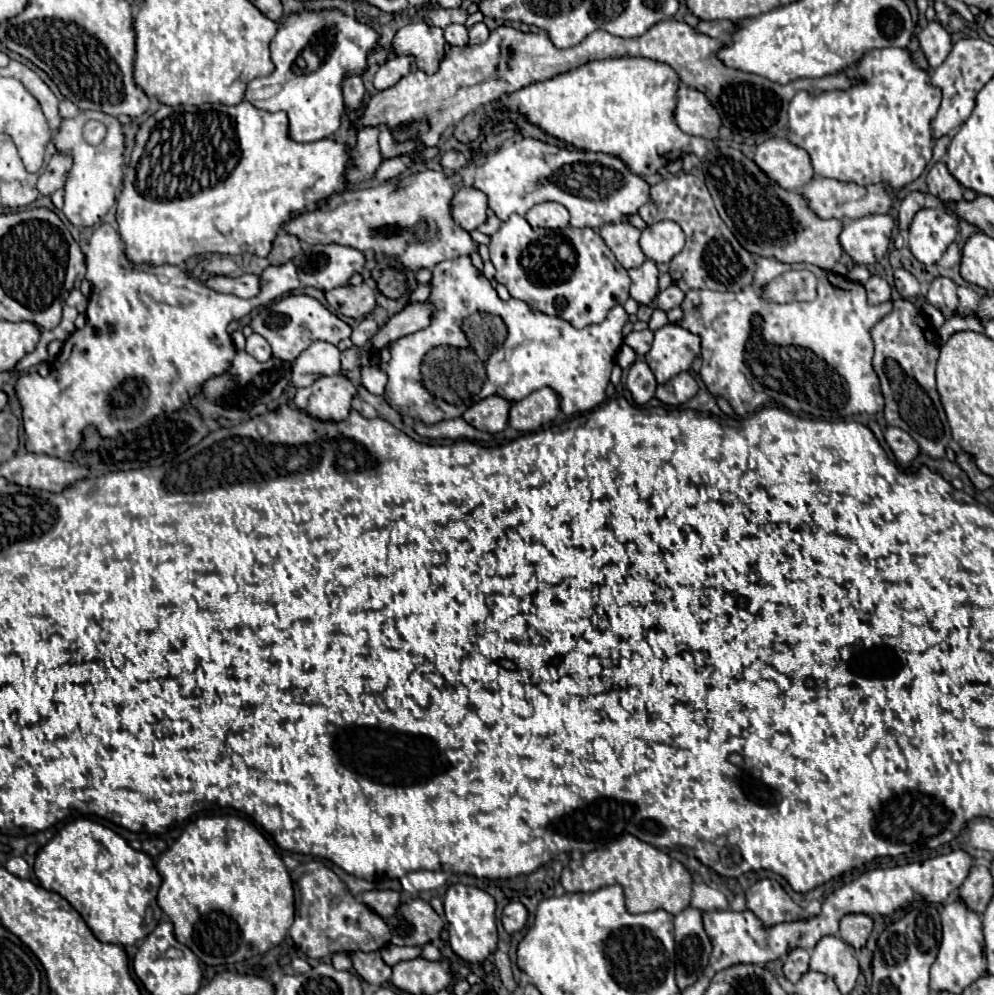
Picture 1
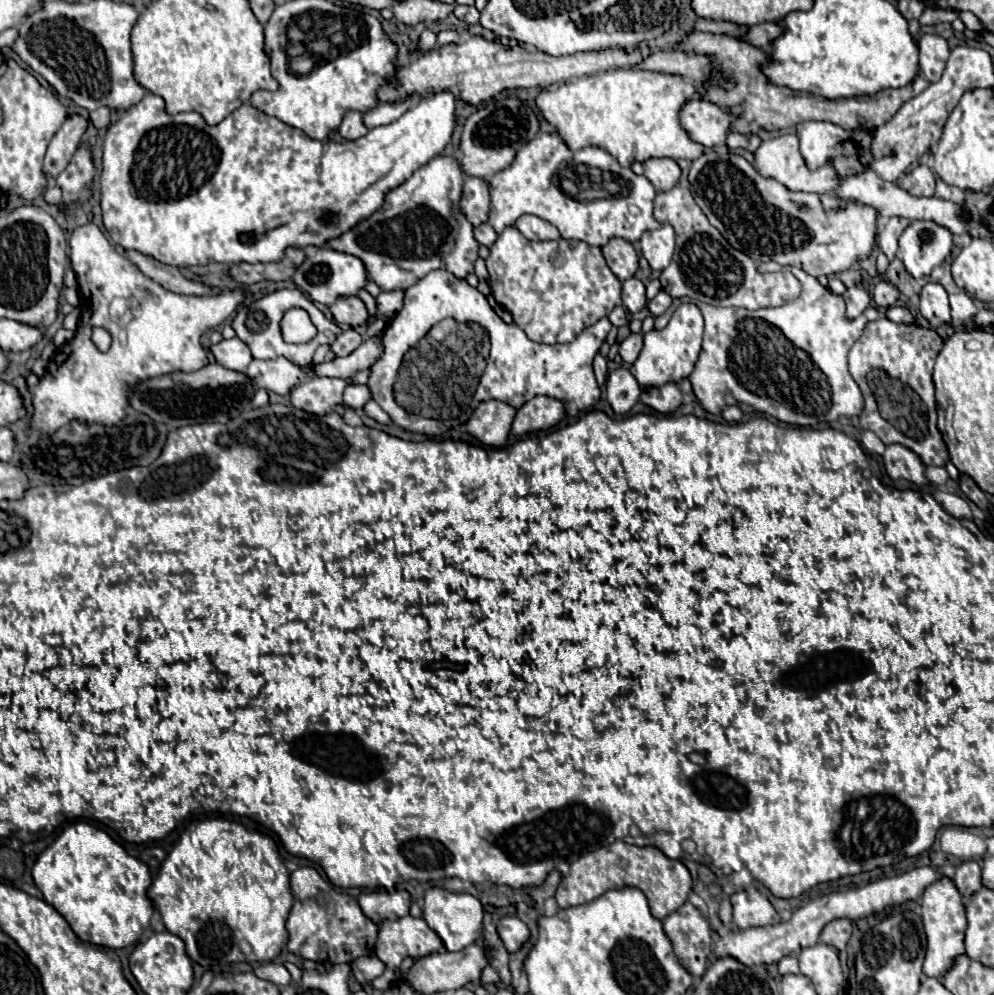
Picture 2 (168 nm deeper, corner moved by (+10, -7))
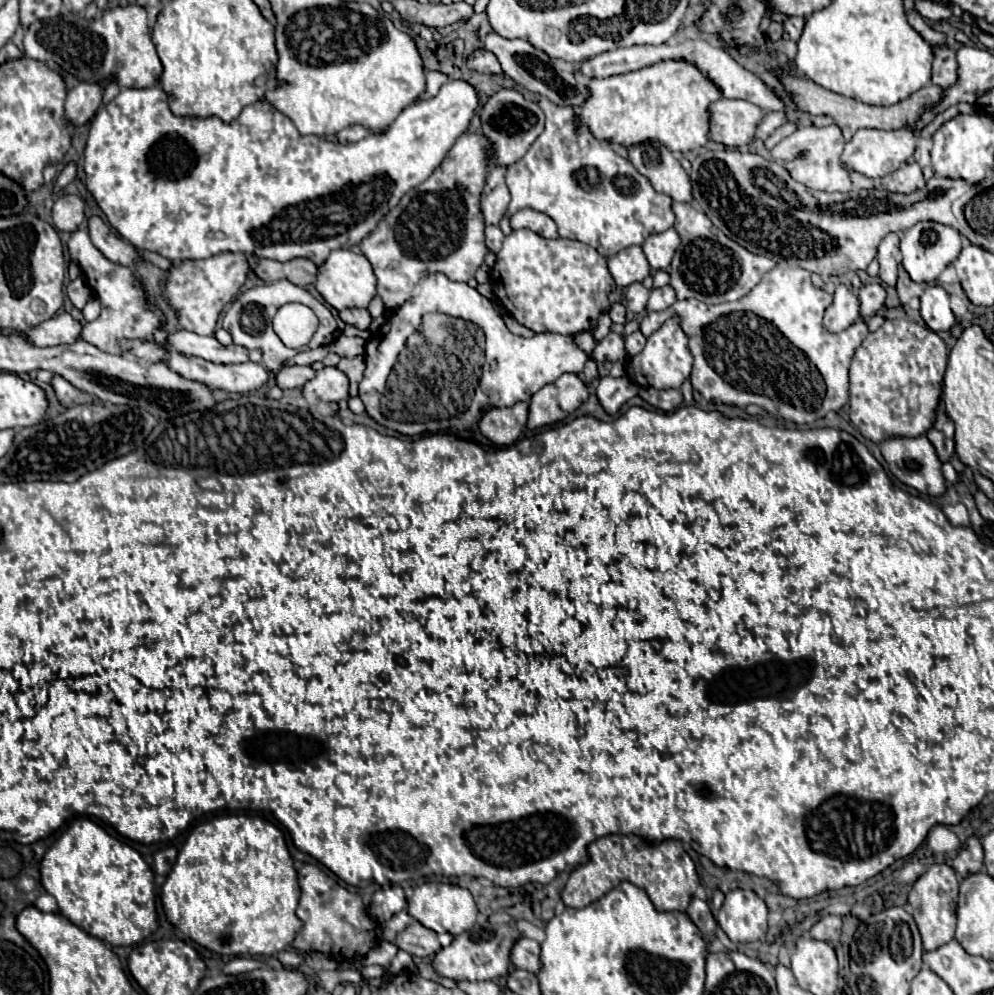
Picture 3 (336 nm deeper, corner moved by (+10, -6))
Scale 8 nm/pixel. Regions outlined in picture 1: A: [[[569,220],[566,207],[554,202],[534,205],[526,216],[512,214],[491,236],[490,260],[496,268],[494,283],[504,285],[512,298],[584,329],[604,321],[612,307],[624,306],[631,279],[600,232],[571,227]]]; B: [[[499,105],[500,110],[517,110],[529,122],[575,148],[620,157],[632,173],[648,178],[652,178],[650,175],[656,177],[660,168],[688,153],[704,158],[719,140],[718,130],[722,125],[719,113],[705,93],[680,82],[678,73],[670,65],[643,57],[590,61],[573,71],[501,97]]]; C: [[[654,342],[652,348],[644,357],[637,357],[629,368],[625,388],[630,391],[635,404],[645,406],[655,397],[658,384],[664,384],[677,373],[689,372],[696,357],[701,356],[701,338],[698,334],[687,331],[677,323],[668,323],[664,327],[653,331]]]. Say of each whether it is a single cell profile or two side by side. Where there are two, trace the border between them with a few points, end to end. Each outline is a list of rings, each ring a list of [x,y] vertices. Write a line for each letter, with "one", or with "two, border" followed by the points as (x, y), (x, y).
A: two, border (525, 216), (525, 220), (533, 227), (563, 228), (569, 226)
B: two, border (680, 82), (673, 112), (675, 122), (690, 135), (715, 141)
C: two, border (644, 357), (645, 363), (658, 383)

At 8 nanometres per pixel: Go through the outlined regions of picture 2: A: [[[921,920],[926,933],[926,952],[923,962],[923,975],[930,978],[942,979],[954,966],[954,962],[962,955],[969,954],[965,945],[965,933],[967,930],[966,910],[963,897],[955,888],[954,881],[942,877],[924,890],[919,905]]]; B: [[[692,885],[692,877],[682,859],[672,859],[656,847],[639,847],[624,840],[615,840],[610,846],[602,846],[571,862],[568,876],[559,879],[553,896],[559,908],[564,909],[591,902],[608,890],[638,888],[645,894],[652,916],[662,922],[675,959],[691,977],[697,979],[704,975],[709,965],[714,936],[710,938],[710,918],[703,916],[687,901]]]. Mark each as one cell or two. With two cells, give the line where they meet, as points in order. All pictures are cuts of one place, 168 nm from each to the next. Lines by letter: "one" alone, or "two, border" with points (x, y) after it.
A: one
B: two, border (687, 901), (674, 911), (661, 921)

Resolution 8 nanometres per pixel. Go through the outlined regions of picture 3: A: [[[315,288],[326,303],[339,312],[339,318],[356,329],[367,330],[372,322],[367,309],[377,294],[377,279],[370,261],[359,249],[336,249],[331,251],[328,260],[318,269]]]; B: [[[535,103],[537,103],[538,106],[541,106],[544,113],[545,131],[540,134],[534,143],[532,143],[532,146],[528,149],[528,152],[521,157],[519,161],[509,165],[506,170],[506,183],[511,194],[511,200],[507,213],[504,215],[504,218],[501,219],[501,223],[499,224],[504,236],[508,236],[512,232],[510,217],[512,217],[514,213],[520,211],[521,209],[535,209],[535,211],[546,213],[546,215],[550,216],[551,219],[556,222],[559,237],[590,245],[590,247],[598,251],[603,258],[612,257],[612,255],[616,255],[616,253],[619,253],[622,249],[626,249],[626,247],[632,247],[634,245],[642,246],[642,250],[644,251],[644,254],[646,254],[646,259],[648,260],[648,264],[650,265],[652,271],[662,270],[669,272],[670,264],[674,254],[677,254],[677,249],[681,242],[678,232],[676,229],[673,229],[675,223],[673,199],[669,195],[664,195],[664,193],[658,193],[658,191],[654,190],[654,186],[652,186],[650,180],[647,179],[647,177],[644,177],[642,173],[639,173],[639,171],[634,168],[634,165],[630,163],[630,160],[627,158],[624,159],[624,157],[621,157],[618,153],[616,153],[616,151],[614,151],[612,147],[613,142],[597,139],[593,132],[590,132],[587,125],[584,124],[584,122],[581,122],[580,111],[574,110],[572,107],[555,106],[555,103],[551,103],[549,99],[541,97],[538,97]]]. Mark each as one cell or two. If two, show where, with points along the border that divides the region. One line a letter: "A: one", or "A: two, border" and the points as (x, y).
A: two, border (366, 309), (363, 307), (343, 308), (339, 312)
B: two, border (672, 228), (651, 234), (642, 246)

